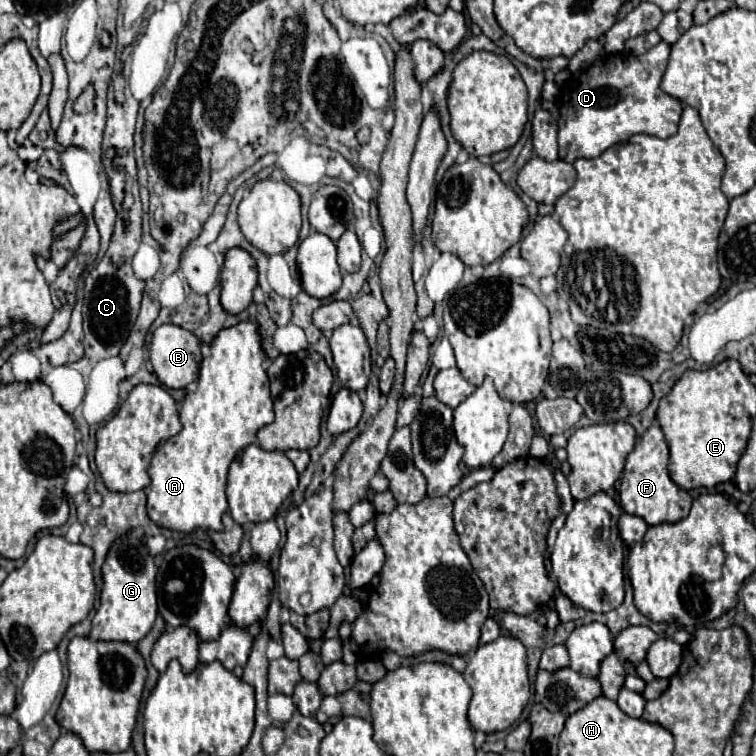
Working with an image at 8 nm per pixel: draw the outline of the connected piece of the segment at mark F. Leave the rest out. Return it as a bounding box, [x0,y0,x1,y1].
[619,426,691,526]

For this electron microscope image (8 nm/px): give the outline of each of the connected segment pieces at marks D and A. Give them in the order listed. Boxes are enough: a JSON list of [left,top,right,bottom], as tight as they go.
[[559,42,683,162],[147,322,273,532]]

